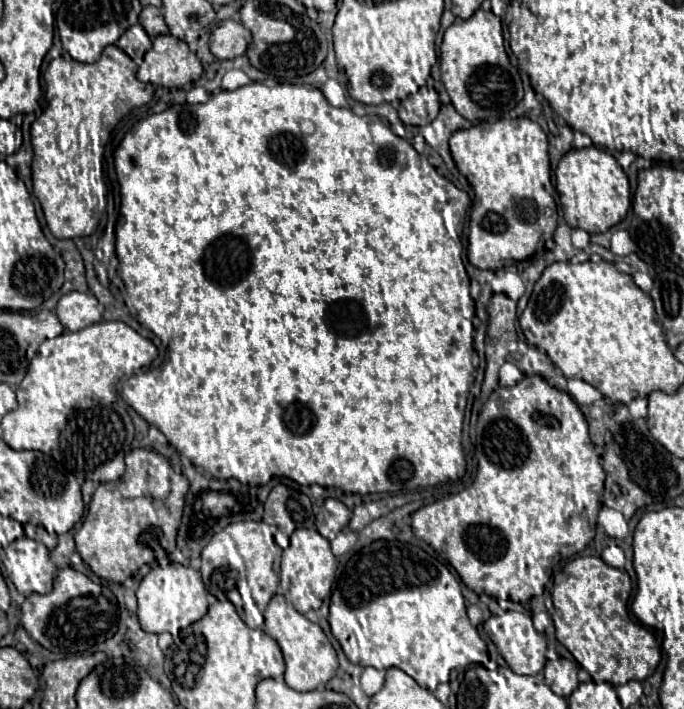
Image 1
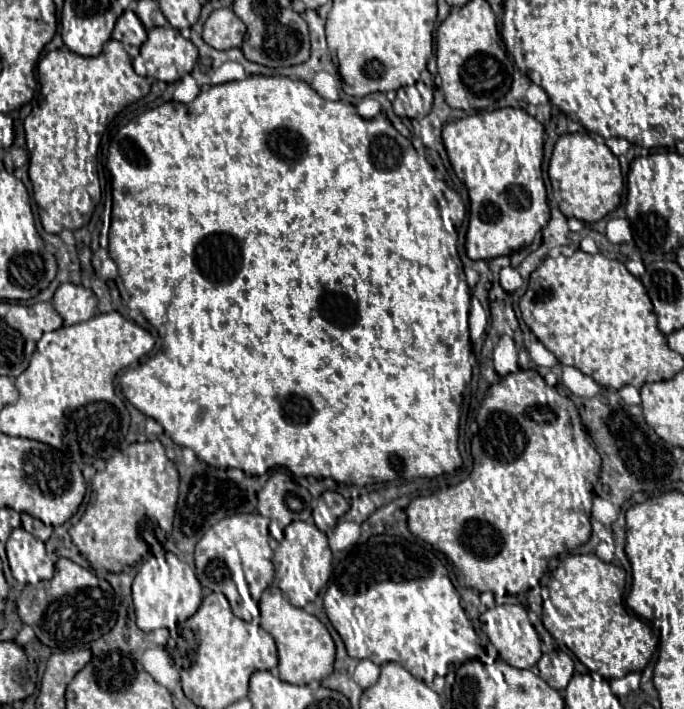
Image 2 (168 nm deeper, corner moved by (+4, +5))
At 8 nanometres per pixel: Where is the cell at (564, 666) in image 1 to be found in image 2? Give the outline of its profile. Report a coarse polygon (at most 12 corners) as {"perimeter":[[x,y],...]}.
{"perimeter":[[561,650],[543,654],[539,676],[555,690],[573,677],[573,660]]}

